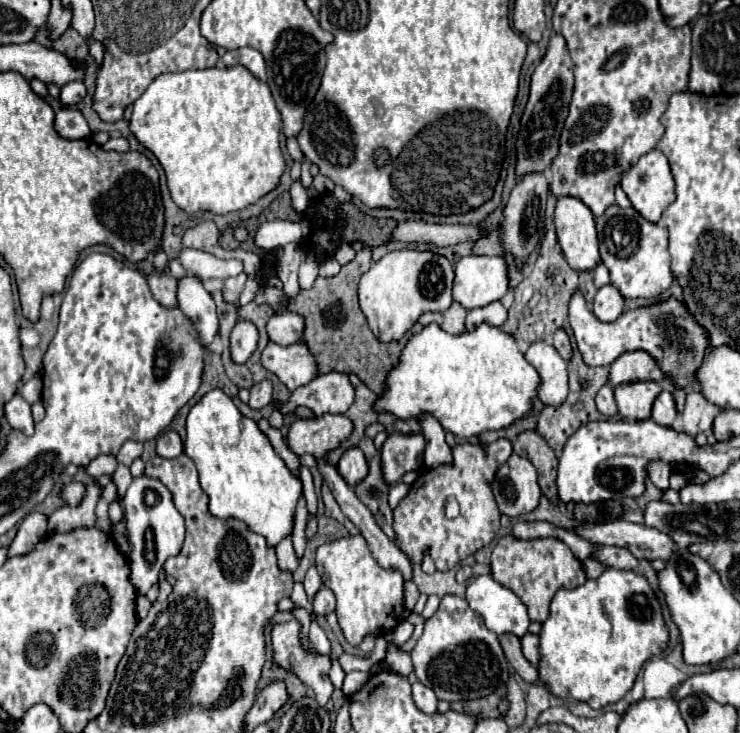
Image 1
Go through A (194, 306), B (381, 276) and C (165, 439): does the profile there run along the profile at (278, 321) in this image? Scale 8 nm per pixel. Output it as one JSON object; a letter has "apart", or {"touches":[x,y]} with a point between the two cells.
{"A":"apart","B":"apart","C":"apart"}

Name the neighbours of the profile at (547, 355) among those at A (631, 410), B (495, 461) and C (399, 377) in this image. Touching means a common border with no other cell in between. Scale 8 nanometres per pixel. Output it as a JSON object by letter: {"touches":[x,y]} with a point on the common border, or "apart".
{"A":"apart","B":"apart","C":{"touches":[535,370]}}

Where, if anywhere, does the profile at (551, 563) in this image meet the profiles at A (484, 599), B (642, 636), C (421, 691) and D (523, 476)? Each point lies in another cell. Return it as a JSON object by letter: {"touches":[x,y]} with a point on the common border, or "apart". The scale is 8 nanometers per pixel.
{"A":{"touches":[515,594]},"B":{"touches":[555,595]},"C":"apart","D":"apart"}

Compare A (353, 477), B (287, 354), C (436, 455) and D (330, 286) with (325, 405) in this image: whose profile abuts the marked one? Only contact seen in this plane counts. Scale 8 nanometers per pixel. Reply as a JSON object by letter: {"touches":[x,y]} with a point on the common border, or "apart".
{"A":"apart","B":{"touches":[307,383]},"C":"apart","D":{"touches":[334,371]}}

